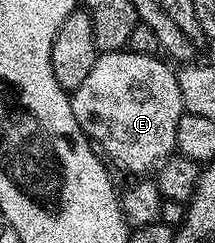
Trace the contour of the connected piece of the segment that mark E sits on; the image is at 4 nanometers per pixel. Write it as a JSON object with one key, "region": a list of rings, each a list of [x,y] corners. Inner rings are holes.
{"region":[[[127,48],[109,54],[101,53],[86,80],[82,80],[82,84],[78,84],[78,88],[70,94],[74,120],[78,120],[85,134],[105,155],[108,153],[120,165],[117,167],[121,171],[132,176],[151,175],[161,162],[170,157],[176,149],[178,120],[186,112],[176,79],[177,71],[167,61],[164,63],[160,60],[156,56],[136,54]]]}

